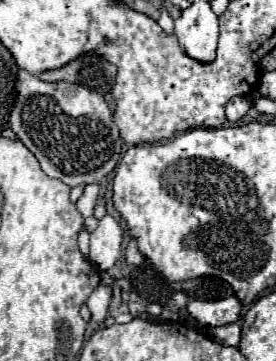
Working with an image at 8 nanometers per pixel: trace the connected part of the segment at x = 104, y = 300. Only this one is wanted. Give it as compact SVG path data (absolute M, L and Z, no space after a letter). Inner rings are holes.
M98 285L98 287L94 289L94 293L90 295L90 299L88 299L88 303L86 303L88 309L90 309L90 313L92 313L92 321L102 323L102 321L106 319L110 299L112 299L112 289L110 289L108 285Z

